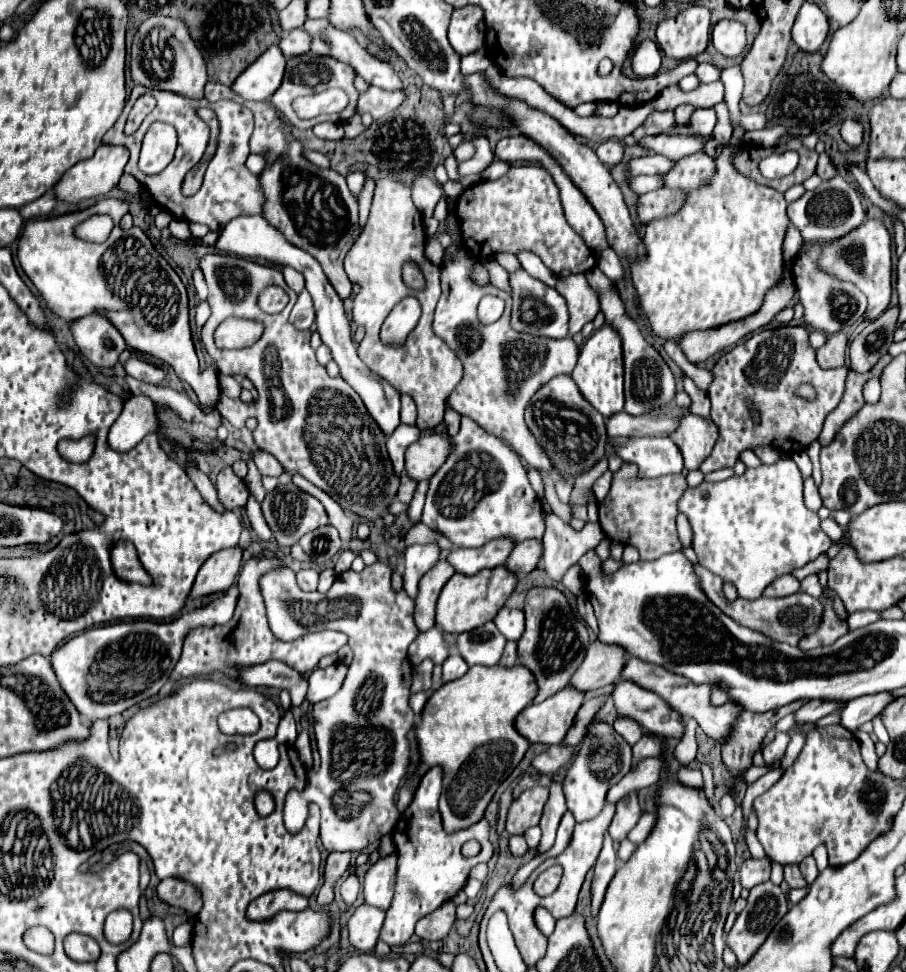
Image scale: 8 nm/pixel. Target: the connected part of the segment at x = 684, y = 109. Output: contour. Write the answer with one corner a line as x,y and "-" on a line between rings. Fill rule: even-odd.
682,104
682,106
678,106
676,110
674,110
674,116
676,116
676,126
686,126
686,124
690,124
690,116
694,114
694,106
690,106
690,104

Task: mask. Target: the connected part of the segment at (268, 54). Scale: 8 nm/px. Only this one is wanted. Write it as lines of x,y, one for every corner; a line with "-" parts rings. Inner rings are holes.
276,44
258,56
230,86
242,100
268,100
282,82
286,58

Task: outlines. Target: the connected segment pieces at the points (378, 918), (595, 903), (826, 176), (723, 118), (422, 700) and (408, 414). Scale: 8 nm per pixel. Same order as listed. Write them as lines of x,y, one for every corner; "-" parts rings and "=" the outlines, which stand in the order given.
366,902
360,904
348,922
350,944
360,952
372,952
378,940
384,916
386,916
384,910
370,906
=
608,834
604,838
604,848
602,848
598,860
596,860
594,870
596,870
596,874
594,874
594,880
592,880
590,894
592,894
592,916
598,916
598,910
602,906
606,888
616,874
616,850
614,850
614,844
612,844
=
820,154
820,158
818,158
818,166
816,166
816,174
822,178
822,180
830,180
830,178
834,178
836,176
836,168
834,168
834,164
830,162
830,158
828,158
828,154
=
720,102
715,105
718,122
713,130
714,139
721,145
726,145
732,136
732,126
727,105
=
418,692
418,694
412,694
412,696
410,696
410,706
414,708
414,714
416,714
418,718
420,718
422,710
424,710
426,702
428,702
428,694
426,694
426,692
=
407,394
401,395
401,423
414,424
416,422
416,402

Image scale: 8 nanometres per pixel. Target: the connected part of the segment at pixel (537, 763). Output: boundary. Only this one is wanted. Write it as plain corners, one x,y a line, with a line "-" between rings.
564,742
552,744
532,760
532,768
540,774
550,774
552,776
560,768
564,768
572,760
574,754
576,754
576,746
568,746

